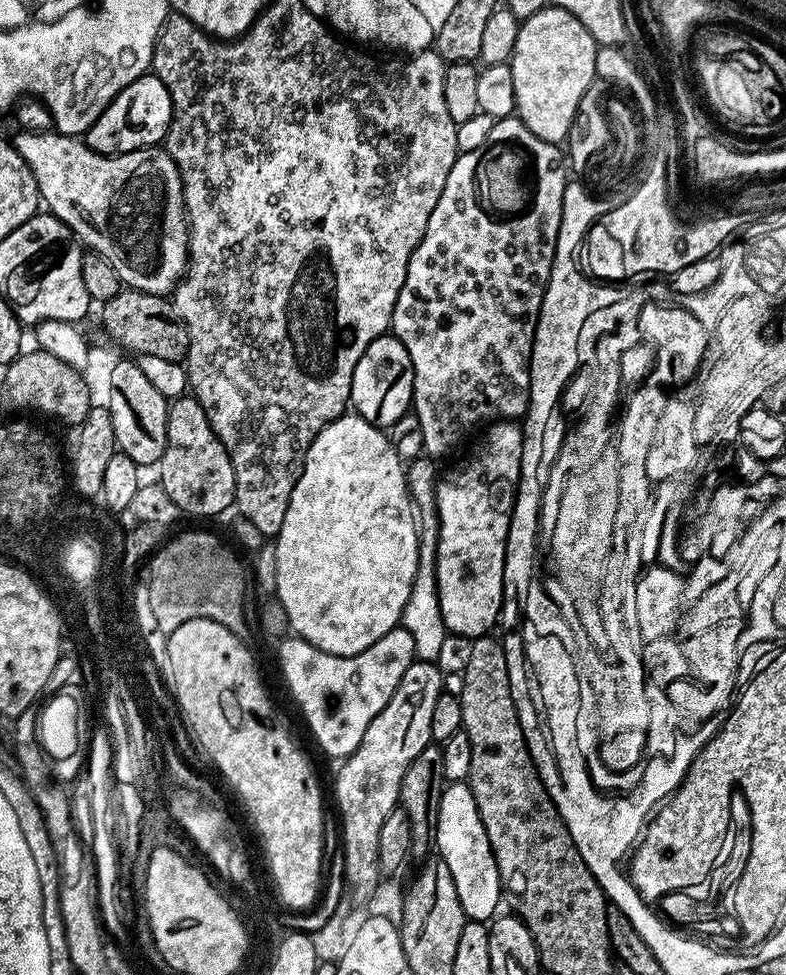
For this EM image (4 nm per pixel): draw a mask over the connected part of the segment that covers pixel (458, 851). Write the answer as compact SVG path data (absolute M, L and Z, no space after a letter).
M449 783L445 787L438 806L434 844L437 849L440 847L439 859L450 870L450 878L454 878L454 890L458 890L458 902L462 902L465 917L468 920L491 921L497 915L496 907L502 904L502 885L486 826L482 826L474 794L467 783Z

